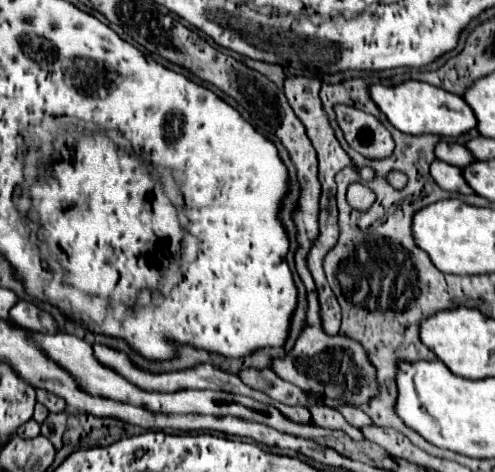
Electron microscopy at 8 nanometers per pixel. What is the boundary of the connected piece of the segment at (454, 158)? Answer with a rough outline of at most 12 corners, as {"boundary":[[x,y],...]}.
{"boundary":[[452,140],[436,144],[438,160],[464,168],[474,160],[462,144]]}

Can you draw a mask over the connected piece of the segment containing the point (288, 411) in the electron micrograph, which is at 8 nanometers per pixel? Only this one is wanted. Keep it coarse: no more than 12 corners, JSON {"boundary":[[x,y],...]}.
{"boundary":[[278,406],[284,416],[296,422],[310,422],[310,412],[304,406]]}

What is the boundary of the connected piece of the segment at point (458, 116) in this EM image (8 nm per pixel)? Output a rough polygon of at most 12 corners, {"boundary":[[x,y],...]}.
{"boundary":[[426,82],[374,84],[372,102],[406,134],[476,126],[458,94]]}

